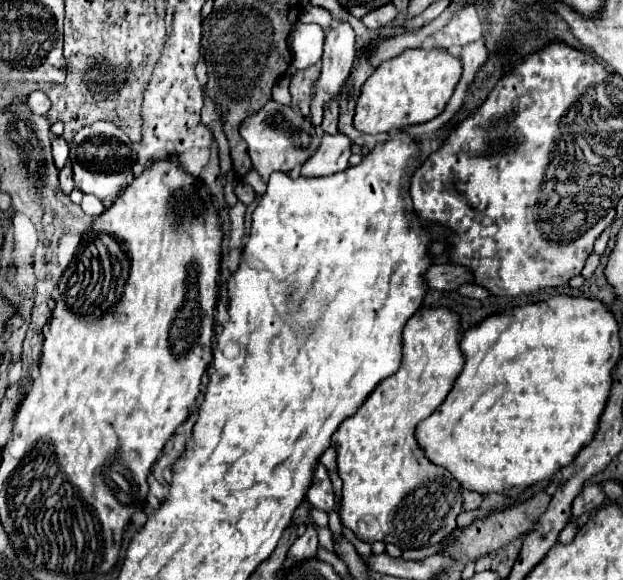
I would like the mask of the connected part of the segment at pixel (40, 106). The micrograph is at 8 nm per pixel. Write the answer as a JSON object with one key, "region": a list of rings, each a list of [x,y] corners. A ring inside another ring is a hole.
{"region":[[[35,91],[28,97],[27,108],[36,115],[44,115],[50,107],[50,99],[42,91]]]}

